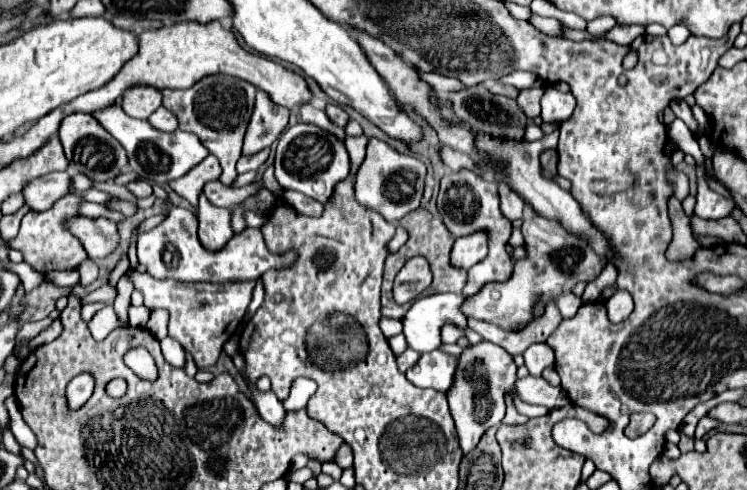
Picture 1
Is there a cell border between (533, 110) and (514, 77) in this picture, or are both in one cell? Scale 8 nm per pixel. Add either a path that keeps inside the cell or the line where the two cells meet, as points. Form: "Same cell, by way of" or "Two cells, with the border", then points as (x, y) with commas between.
Two cells, with the border (520, 91), (527, 88), (544, 87)

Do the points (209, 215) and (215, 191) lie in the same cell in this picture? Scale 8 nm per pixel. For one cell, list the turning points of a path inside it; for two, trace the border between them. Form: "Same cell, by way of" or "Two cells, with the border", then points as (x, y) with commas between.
Two cells, with the border (202, 193), (205, 194), (207, 200), (211, 204), (213, 204), (213, 206), (218, 207)

